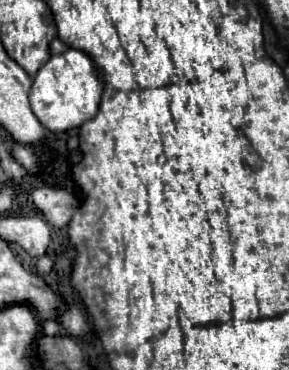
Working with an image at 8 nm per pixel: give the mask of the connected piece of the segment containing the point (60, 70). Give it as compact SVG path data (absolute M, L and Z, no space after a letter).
M68 49L66 53L52 55L38 71L32 83L30 105L40 123L54 133L64 133L80 127L84 121L92 119L98 113L100 97L104 91L104 81L96 71L92 57L78 49Z

